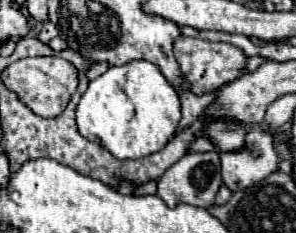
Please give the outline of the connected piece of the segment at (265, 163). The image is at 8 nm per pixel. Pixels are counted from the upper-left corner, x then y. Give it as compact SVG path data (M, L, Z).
M255 127L255 131L247 135L247 147L243 147L243 151L237 151L235 155L221 153L223 185L233 193L247 189L271 175L277 163L279 159L275 159L271 139Z

